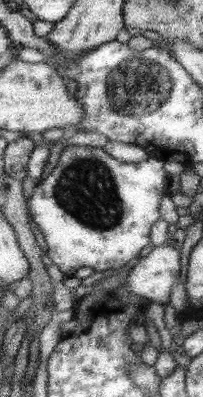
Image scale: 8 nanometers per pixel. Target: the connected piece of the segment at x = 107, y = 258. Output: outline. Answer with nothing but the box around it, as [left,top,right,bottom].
[28,145,172,277]

